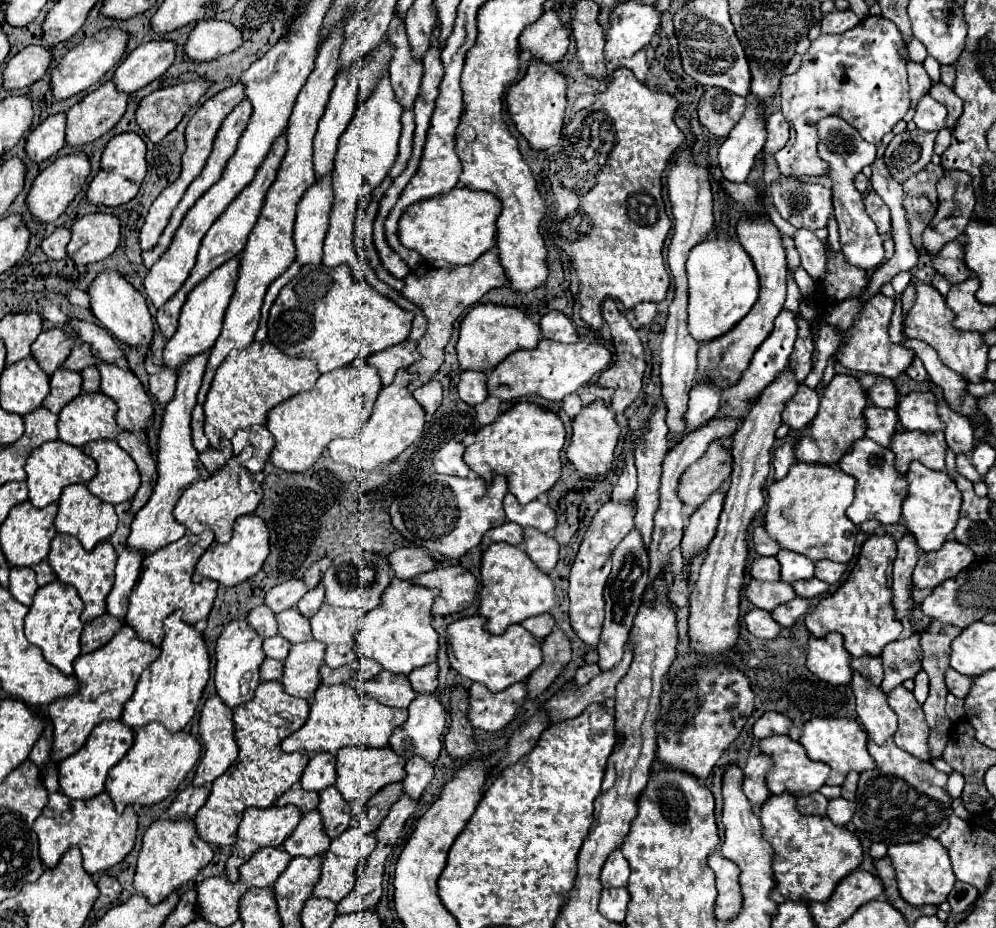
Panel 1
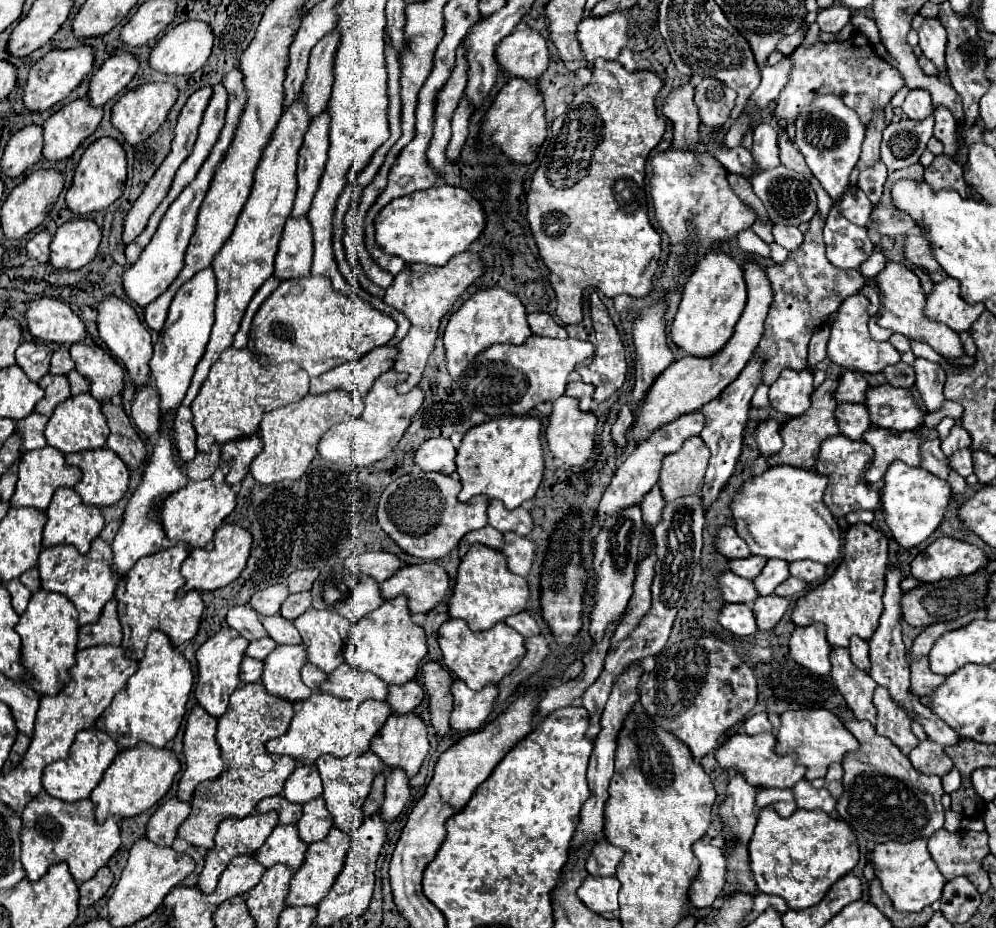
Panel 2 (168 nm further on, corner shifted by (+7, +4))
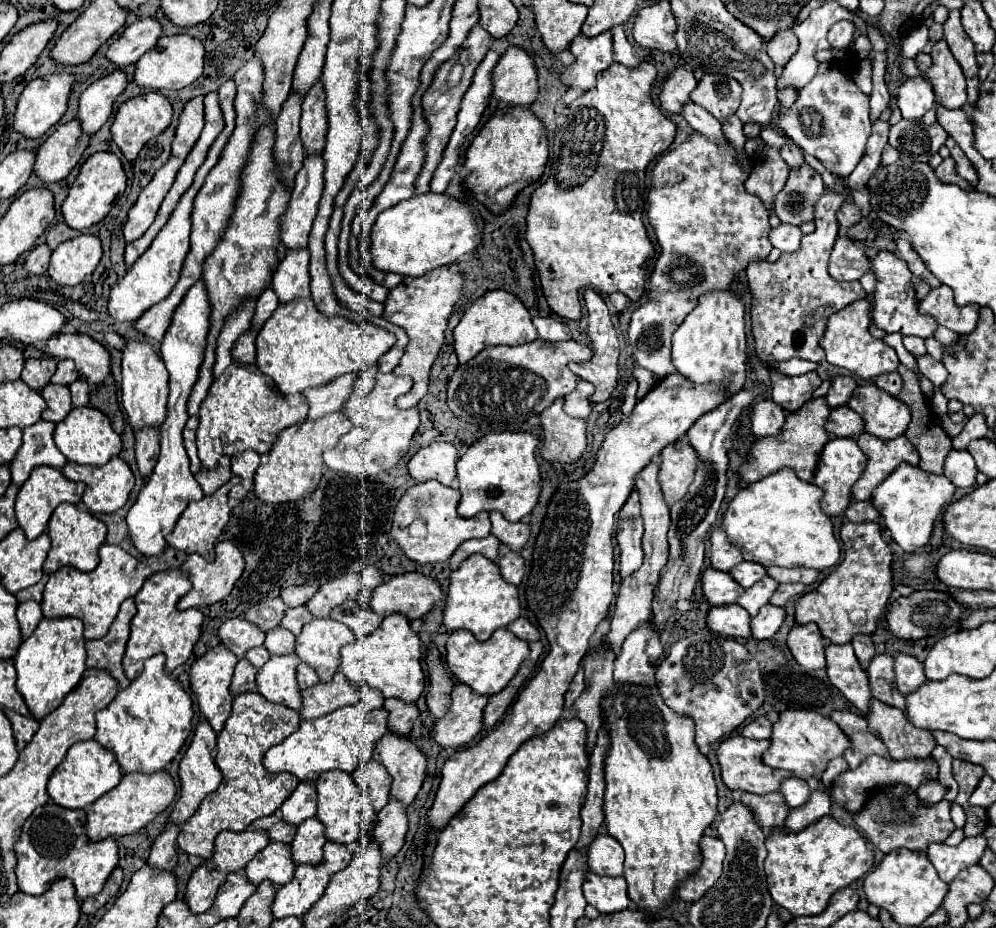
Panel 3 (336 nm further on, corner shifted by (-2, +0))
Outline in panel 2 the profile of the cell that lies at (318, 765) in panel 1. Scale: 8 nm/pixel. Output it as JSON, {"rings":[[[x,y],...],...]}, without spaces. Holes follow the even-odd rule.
{"rings":[[[314,765],[298,767],[288,777],[282,795],[292,803],[308,803],[310,799],[322,795],[322,779],[318,779],[318,769]]]}

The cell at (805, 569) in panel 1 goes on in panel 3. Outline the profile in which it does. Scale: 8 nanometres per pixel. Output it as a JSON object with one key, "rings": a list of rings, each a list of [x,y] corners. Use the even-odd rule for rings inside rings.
{"rings":[[[763,577],[759,583],[755,583],[753,587],[745,589],[743,595],[739,595],[737,605],[745,607],[745,611],[747,611],[751,617],[755,617],[757,611],[759,611],[763,605],[769,603],[769,599],[771,599],[771,595],[775,593],[777,585],[779,585],[779,583],[777,583],[775,579]]]}

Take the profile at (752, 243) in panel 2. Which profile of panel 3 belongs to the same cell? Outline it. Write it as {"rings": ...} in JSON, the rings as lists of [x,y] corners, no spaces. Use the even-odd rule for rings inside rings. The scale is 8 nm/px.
{"rings":[[[825,189],[819,203],[815,203],[815,231],[803,236],[799,251],[783,253],[775,263],[759,261],[747,267],[747,283],[751,289],[751,329],[757,357],[763,363],[789,361],[793,357],[815,363],[823,361],[825,351],[821,349],[819,339],[829,315],[867,297],[859,281],[839,283],[827,273],[829,253],[839,233],[835,213],[845,199],[845,193]]]}

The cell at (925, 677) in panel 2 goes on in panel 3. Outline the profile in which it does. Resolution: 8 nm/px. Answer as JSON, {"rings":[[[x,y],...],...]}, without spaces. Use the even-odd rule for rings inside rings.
{"rings":[[[895,653],[895,687],[903,693],[909,695],[911,691],[915,691],[917,687],[921,687],[923,681],[927,681],[923,665],[905,653]]]}

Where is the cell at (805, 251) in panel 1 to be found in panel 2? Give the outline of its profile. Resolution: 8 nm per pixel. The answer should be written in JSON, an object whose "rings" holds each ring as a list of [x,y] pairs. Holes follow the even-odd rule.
{"rings":[[[774,225],[772,235],[774,235],[774,241],[778,245],[786,247],[788,251],[796,251],[802,245],[802,239],[804,239],[800,229],[792,227],[792,225]]]}

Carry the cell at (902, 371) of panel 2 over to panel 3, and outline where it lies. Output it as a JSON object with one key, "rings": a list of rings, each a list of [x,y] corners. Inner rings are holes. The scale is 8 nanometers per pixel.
{"rings":[[[893,371],[893,373],[883,373],[883,375],[875,377],[873,383],[875,383],[875,387],[887,391],[889,395],[899,395],[899,391],[901,391],[901,377],[899,377],[897,371]]]}

